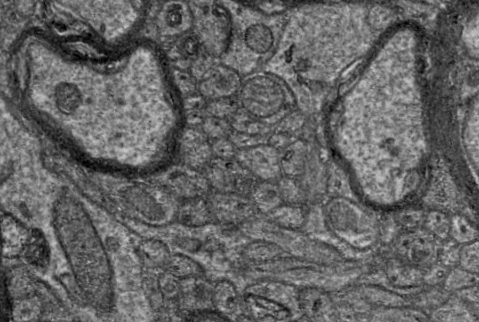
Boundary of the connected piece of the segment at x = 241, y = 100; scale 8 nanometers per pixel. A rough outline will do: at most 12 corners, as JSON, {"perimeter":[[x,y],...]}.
{"perimeter":[[261,69],[241,77],[239,112],[270,127],[296,109],[286,83]]}

